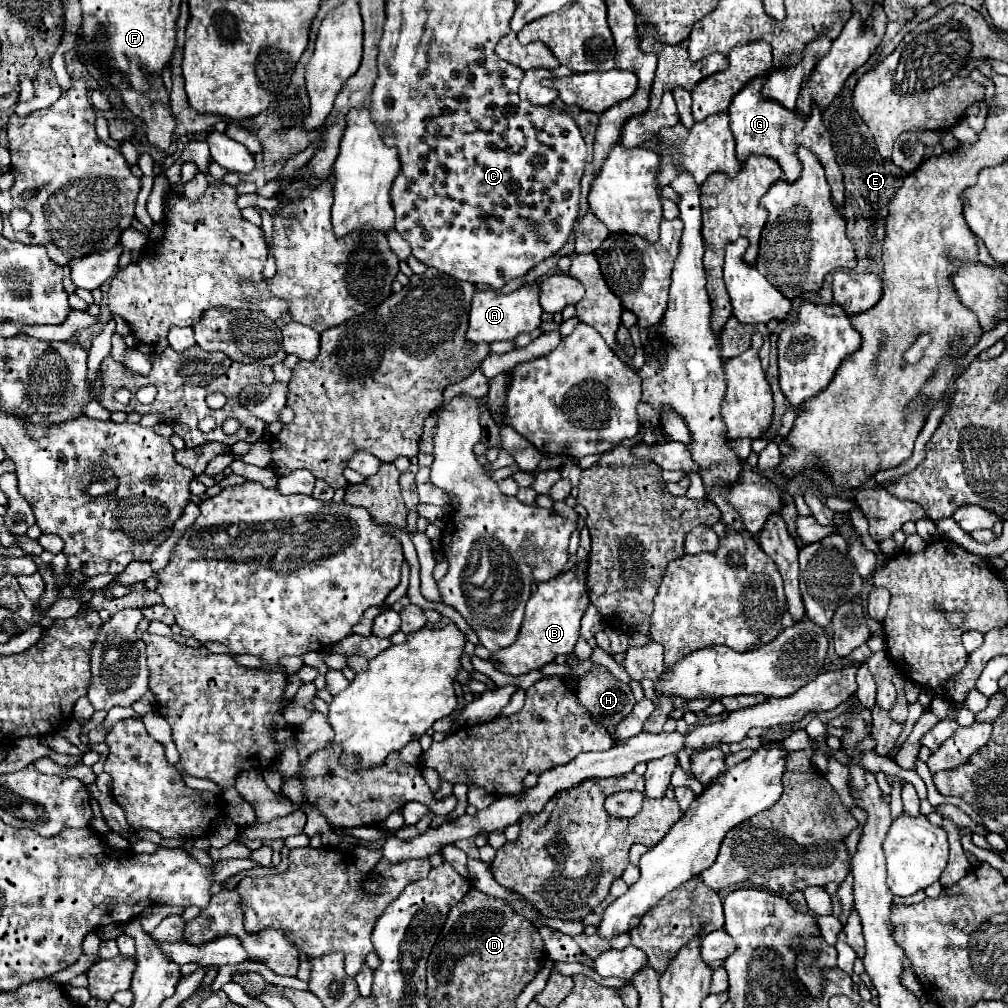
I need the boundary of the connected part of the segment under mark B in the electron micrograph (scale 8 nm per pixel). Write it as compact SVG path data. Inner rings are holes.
M574 568L548 582L536 584L536 590L532 592L532 596L526 604L524 622L522 622L516 642L494 654L494 658L492 658L494 668L498 668L502 674L520 676L520 674L528 674L532 670L542 668L544 664L552 662L558 654L572 652L574 644L578 640L580 618L582 618L586 606L588 606L586 578L578 578Z

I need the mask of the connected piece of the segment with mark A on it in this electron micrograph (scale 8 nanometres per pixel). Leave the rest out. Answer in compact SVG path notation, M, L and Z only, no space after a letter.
M526 284L510 294L498 294L496 290L478 290L472 298L470 310L470 326L466 338L472 342L498 342L498 340L514 340L522 332L532 332L540 326L542 308L538 304L536 284Z

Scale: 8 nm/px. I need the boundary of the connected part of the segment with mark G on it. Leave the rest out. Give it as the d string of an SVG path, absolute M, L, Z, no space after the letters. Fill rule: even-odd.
M766 74L764 76L756 76L752 78L734 98L732 104L728 108L730 114L730 126L736 138L736 156L740 162L744 162L748 158L748 154L764 154L770 156L774 160L778 160L778 164L784 170L784 180L794 182L800 174L800 162L794 154L796 146L806 146L808 150L812 150L818 160L822 162L824 170L826 170L826 180L832 188L832 200L836 200L836 204L840 204L840 208L844 206L844 184L842 184L842 172L836 164L836 156L832 150L831 135L827 128L824 128L822 122L821 110L812 104L812 112L808 116L800 116L796 110L788 110L782 108L770 100L762 98L762 86L766 82ZM734 118L736 118L736 128L734 128Z

